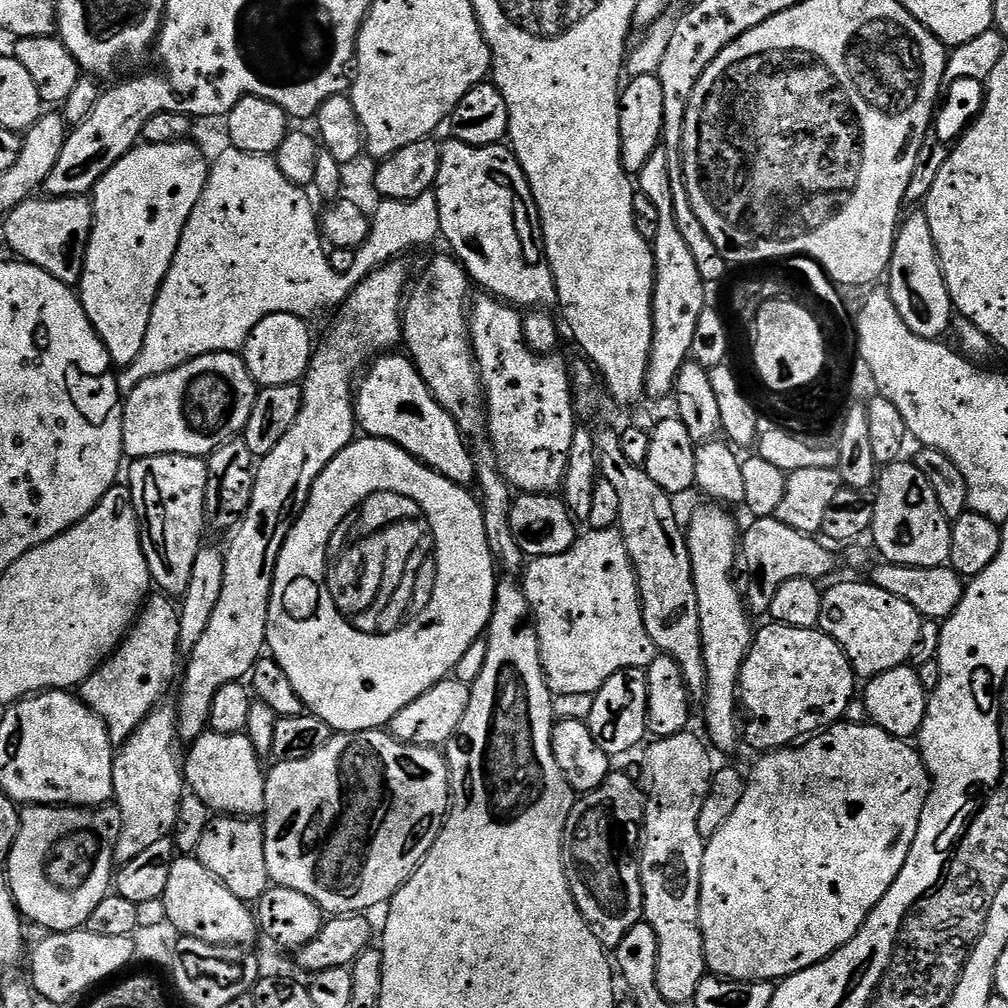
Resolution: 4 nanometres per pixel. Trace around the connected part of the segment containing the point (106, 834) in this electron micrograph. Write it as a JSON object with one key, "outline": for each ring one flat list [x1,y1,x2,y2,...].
{"outline":[[115,806,25,807,12,853,8,855,8,885,21,917,48,928,44,930,49,933,83,929,98,902,110,895,119,833,120,809]]}

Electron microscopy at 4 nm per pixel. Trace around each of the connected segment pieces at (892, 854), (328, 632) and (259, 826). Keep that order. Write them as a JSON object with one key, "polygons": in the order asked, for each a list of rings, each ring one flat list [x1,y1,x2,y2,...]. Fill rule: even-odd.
{"polygons":[[[841,722,825,728,819,734,797,743,769,751,756,764,752,776,745,783,742,802,738,802,734,814,726,818,726,826,718,834,707,837,702,858,702,878,700,879,700,929,704,939,704,962,707,971,714,976,724,976,728,980,766,980,779,982,785,976,806,970,834,954,846,942,858,934,858,930,868,921,868,916,882,902,886,890,898,878,910,846,918,834,918,822,928,801,930,773,924,764,924,757,907,739,891,736,886,730,867,724]],[[375,438,353,439,352,443,347,444,329,462,326,470,322,470,322,474,314,482,314,486,310,490,310,498,297,516,296,523,293,524,280,551,272,583,272,606,268,618,266,648,272,659,278,662,278,666,282,666,282,670,286,670,286,678,290,678,294,690,298,690,305,709,311,715,322,718,322,722,330,725,333,733,374,732,391,725,393,718,403,708,410,706,410,702,414,702,414,698,422,695,427,688,435,686,439,680,445,679,455,669,458,658,462,658,462,654,466,654,470,642,481,639,487,633,488,626,492,622,494,608,491,603,484,604,484,588,495,589,498,583,498,575,496,576,498,565,486,542,486,526,484,525,484,510,481,501,473,493,472,497,468,492,471,491,465,485,450,482,442,474,435,472,433,468,427,468,425,464,421,464,409,452,402,450,396,444],[416,504,424,511,428,524,422,517,416,516],[396,512,405,512,407,517,394,520,392,515],[343,520,344,540,348,545,343,548,340,544,332,544,328,548,328,543,331,542,336,527],[428,528,432,531,433,542,436,543,436,581,433,582,432,588,428,584,420,584,420,580,416,576,412,576,408,580,412,559,415,558,416,551,419,550,420,543,423,542]],[[227,814,212,818,204,828,200,841,196,844,195,859,200,861,210,874,214,874,242,901,259,901,260,895,270,887,266,870,266,850,264,849,264,825,256,818,237,818]]]}

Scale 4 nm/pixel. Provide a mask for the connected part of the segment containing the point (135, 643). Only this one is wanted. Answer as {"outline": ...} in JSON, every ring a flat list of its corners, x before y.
{"outline":[[168,594,149,595,120,647,78,689,85,706,102,718,113,745,126,743,163,701,160,699,171,690,172,683,175,680,177,683,182,668,180,659,180,609,177,601]]}

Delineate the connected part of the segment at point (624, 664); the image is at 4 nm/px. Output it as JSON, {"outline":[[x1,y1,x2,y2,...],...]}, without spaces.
{"outline":[[599,527,579,535,565,554,533,556,523,569,522,587,532,607,545,679,553,695,590,694,602,687,618,670,647,669,658,649,642,620,636,572,620,530]]}

